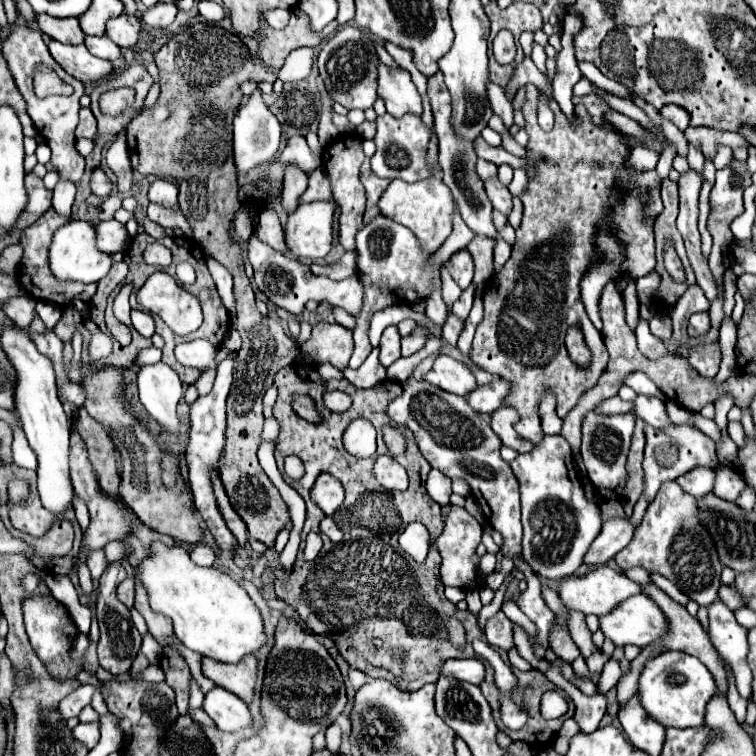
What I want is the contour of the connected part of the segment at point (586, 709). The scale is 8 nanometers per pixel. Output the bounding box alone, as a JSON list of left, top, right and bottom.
[544,665,608,733]

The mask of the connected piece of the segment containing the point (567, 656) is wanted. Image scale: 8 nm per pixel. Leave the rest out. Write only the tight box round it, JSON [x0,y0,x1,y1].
[550,617,580,663]

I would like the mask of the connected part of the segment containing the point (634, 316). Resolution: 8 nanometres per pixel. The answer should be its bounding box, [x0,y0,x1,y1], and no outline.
[622,279,638,329]

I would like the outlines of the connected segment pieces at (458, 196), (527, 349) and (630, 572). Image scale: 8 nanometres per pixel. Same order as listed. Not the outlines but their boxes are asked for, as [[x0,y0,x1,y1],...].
[[428,73,498,239],[472,84,664,447],[624,567,650,585]]

